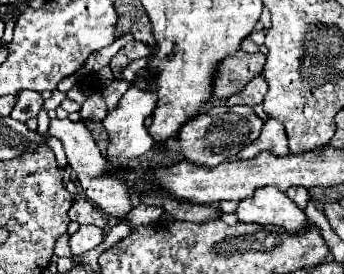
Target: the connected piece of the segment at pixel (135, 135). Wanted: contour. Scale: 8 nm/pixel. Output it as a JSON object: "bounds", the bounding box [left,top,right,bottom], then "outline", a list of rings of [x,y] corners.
{"bounds":[103,83,155,167],"outline":[[[133,83],[129,85],[127,93],[121,97],[121,103],[115,111],[109,111],[109,115],[103,121],[103,127],[109,133],[109,145],[107,145],[107,161],[113,167],[129,167],[129,163],[135,157],[145,155],[153,147],[153,137],[145,129],[145,119],[155,109],[155,95],[151,95],[151,89],[139,91]]]}

